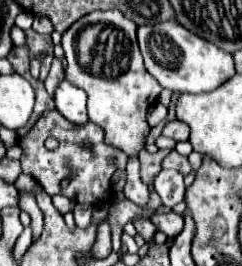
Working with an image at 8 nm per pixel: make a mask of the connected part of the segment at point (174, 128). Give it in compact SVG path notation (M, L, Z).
M177 119L167 123L162 130L162 135L173 138L176 142L187 140L189 134L189 126Z

